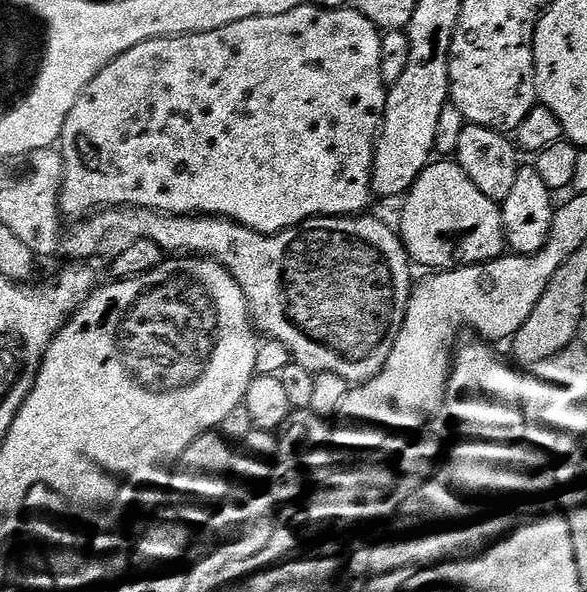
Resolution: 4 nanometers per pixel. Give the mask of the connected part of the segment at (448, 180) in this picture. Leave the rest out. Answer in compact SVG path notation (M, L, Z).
M433 161L426 167L404 196L401 207L401 244L410 260L425 269L453 271L457 267L469 267L472 263L485 263L488 259L499 259L506 254L505 226L501 220L501 208L491 197L479 193L455 161Z

